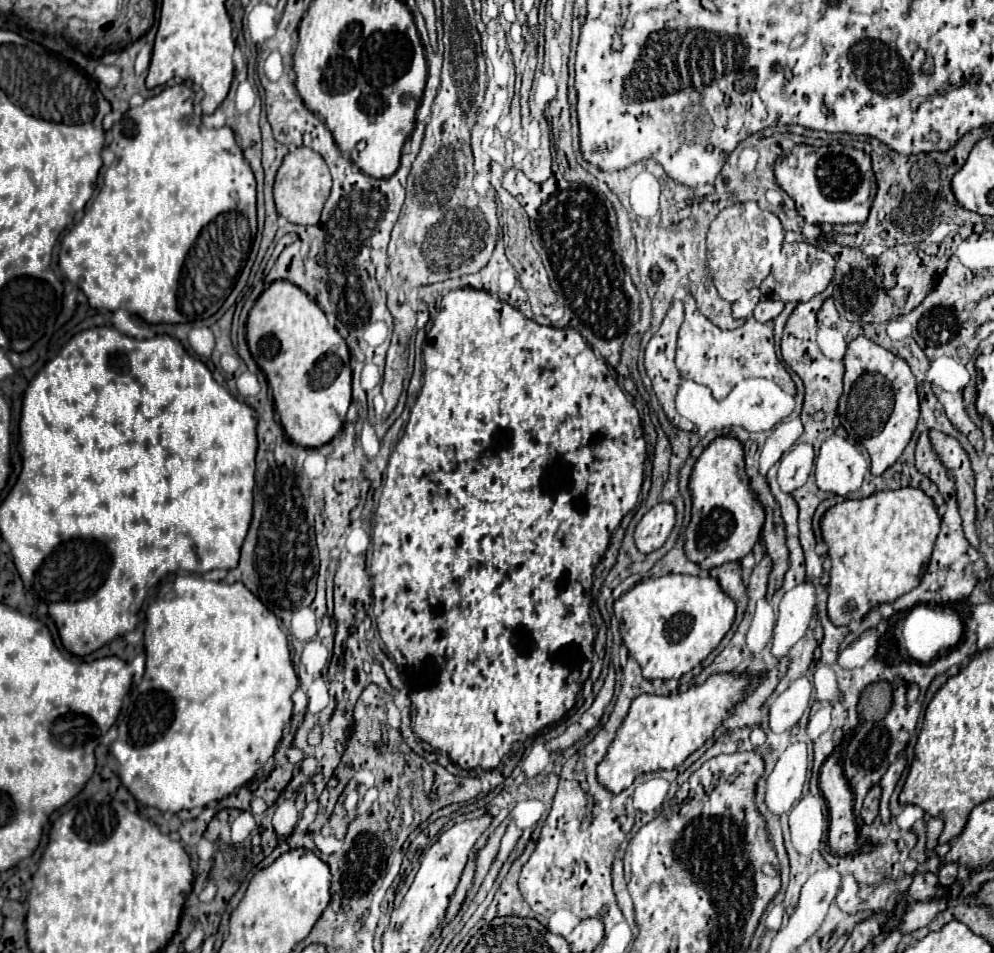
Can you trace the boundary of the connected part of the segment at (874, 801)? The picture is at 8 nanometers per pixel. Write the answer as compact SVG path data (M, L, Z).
M876 784L870 788L864 806L862 806L862 818L866 824L872 824L872 820L878 816L878 804L880 804L880 796L882 796L882 788Z

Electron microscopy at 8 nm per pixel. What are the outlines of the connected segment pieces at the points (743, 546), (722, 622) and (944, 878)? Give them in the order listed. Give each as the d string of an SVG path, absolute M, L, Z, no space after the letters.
M718 436L696 460L692 476L692 520L686 528L686 556L702 568L742 560L760 540L764 506L754 496L744 470L744 448L734 436Z
M664 574L638 582L614 602L620 634L630 656L642 666L644 678L680 678L696 668L726 636L734 624L736 602L720 588L716 578Z
M958 862L942 864L942 868L940 868L940 872L938 872L938 882L942 882L944 886L952 884L952 882L958 878L960 870L962 870L962 868L960 868L960 864L958 864Z

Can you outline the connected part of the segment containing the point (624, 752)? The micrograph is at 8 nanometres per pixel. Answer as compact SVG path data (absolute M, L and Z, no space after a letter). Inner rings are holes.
M724 672L712 674L704 684L692 686L686 692L670 696L638 696L630 706L630 714L626 716L622 730L618 730L614 746L610 746L602 766L598 766L598 782L602 782L602 786L606 786L610 792L618 794L642 772L672 770L680 766L692 752L712 738L716 728L730 716L730 710L752 694L762 680L764 674Z

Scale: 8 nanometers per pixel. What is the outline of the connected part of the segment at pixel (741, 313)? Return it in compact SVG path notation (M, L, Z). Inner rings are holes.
M752 288L750 292L746 292L746 296L738 298L738 300L732 304L732 314L734 314L734 318L748 318L748 316L752 316L756 304L760 302L760 296L762 296L760 290L758 290L758 288Z

